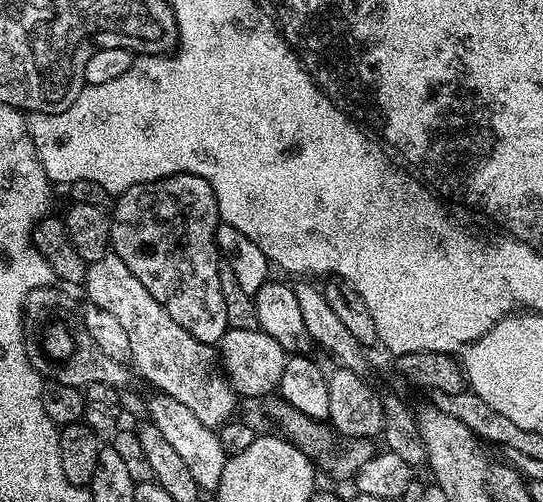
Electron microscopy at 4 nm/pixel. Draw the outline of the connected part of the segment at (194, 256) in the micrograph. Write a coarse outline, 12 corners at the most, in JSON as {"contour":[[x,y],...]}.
{"contour":[[211,183],[116,198],[112,252],[183,331],[229,328]]}

